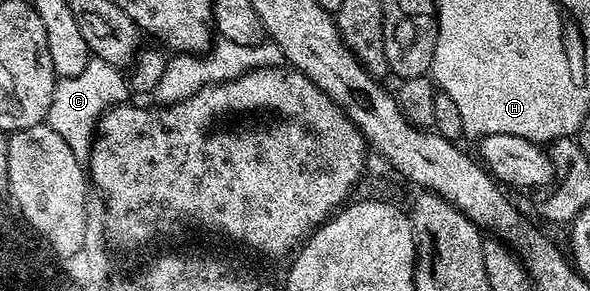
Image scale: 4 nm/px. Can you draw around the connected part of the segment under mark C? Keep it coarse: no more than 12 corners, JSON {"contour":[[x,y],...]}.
{"contour":[[91,58],[54,85],[45,118],[72,154],[89,157],[98,121],[128,80]]}

